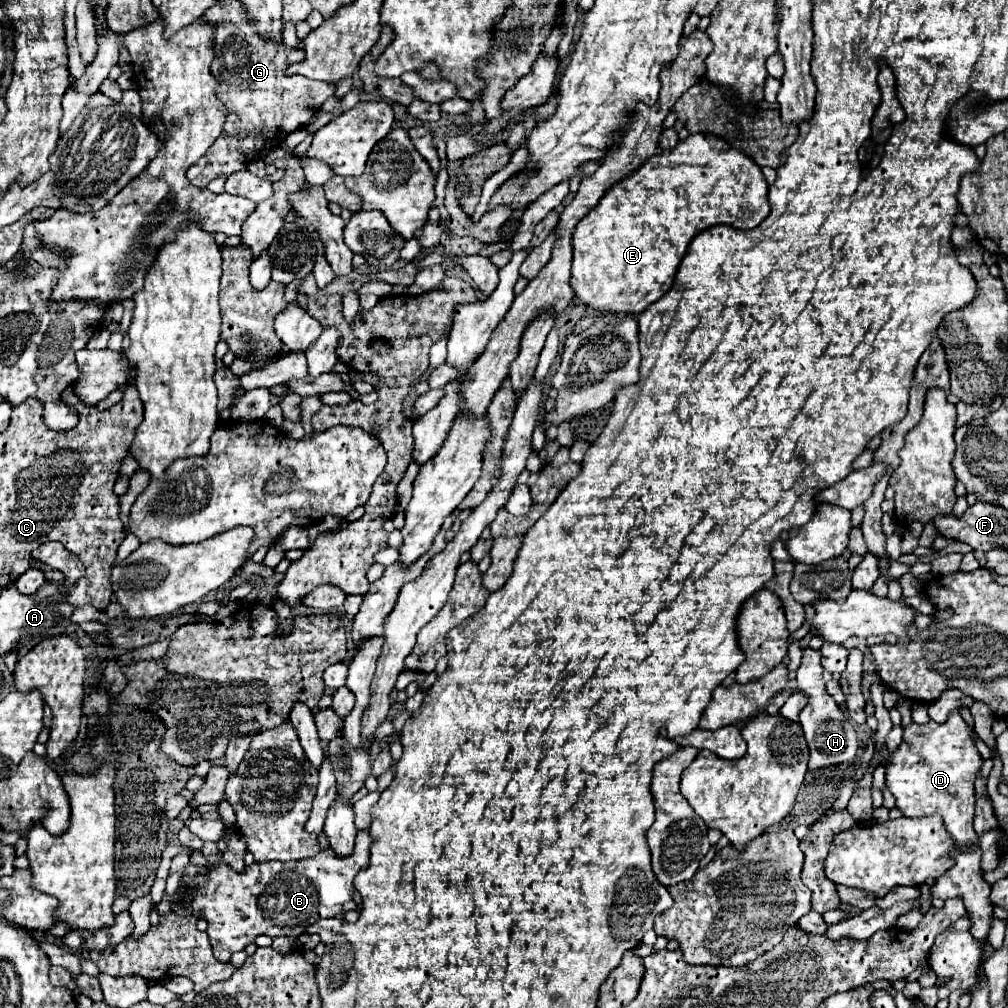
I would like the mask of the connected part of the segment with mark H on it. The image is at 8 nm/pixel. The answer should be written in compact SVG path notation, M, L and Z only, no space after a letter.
M808 647L802 655L802 665L798 669L796 681L798 681L798 687L802 689L802 693L806 693L810 699L808 707L800 713L800 725L804 729L804 737L810 747L810 759L808 759L810 771L850 763L858 751L858 735L854 731L854 725L848 717L844 717L842 707L826 693L824 681L822 681L822 671L824 669L820 665L820 653Z

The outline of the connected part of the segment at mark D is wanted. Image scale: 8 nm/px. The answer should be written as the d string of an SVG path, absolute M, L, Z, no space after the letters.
M952 711L948 715L948 721L938 725L934 721L928 721L926 725L910 723L904 727L902 743L900 747L890 755L890 763L886 763L886 789L896 797L896 807L908 815L908 817L920 817L924 813L938 813L942 817L942 823L946 831L952 835L954 841L958 841L960 847L976 849L976 831L972 827L974 821L974 779L982 765L982 757L974 745L972 727L968 727L958 711Z

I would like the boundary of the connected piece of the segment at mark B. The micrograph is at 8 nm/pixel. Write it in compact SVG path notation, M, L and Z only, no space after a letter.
M358 831L356 849L350 857L336 857L332 855L332 849L326 849L320 851L316 857L302 861L252 863L242 873L236 873L222 859L216 867L208 869L204 885L178 889L170 897L170 905L180 915L206 919L214 957L222 963L228 963L232 953L242 951L246 945L254 943L258 935L268 935L272 939L298 939L308 925L328 917L342 917L344 913L356 909L356 903L352 899L354 877L358 875L358 871L368 867L368 859L368 831Z

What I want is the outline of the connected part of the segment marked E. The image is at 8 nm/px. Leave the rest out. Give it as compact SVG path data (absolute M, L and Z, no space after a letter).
M688 135L674 149L648 159L636 173L616 183L576 225L572 235L574 261L570 285L588 309L642 313L672 287L678 265L698 233L714 225L732 225L744 231L754 229L768 215L768 183L760 167L716 135Z

